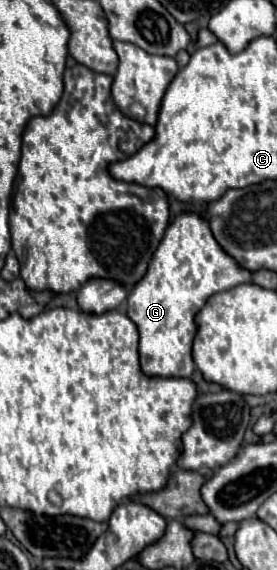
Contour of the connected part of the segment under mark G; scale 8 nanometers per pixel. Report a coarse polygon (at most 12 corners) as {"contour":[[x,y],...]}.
{"contour":[[180,212],[128,296],[148,376],[192,376],[196,314],[250,282]]}

